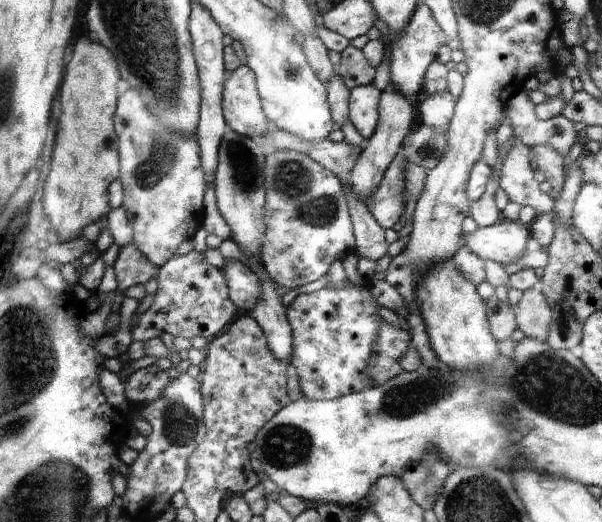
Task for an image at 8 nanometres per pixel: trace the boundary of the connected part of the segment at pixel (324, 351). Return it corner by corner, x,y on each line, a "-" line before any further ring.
346,280
340,288
324,287
311,294
299,294
287,307
287,319
294,333
294,351
290,367
297,373
303,396
310,400
335,399
357,393
374,386
368,372
375,358
375,342
379,338
382,317
377,312
376,296
372,296
368,286
356,286

